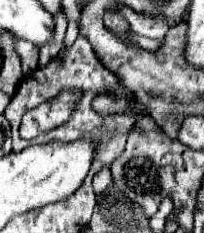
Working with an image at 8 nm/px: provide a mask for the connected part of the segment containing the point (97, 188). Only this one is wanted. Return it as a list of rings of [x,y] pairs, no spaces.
[[[102,166],[102,170],[94,176],[94,180],[92,180],[92,184],[94,184],[94,192],[96,194],[100,194],[108,184],[112,182],[112,174],[110,174],[110,168],[108,166]]]

